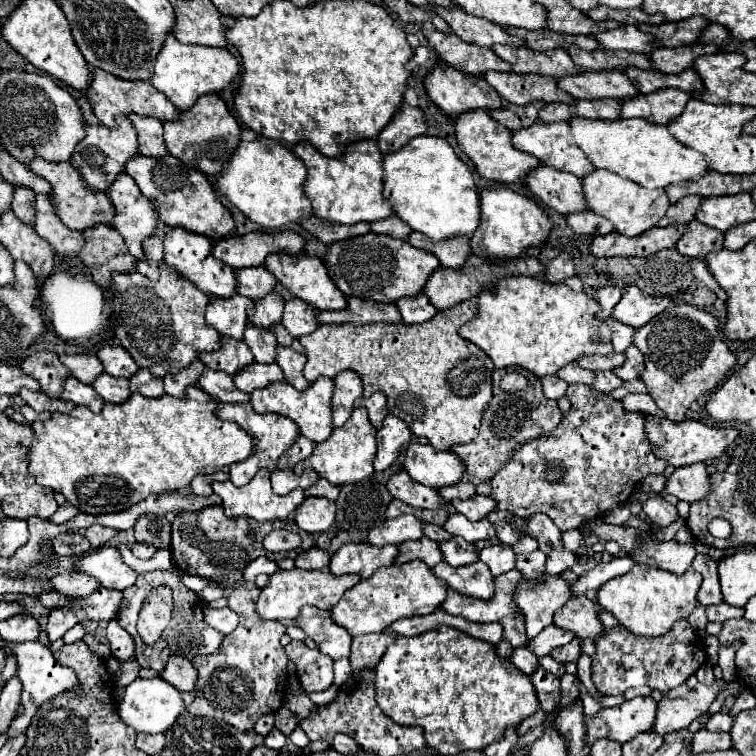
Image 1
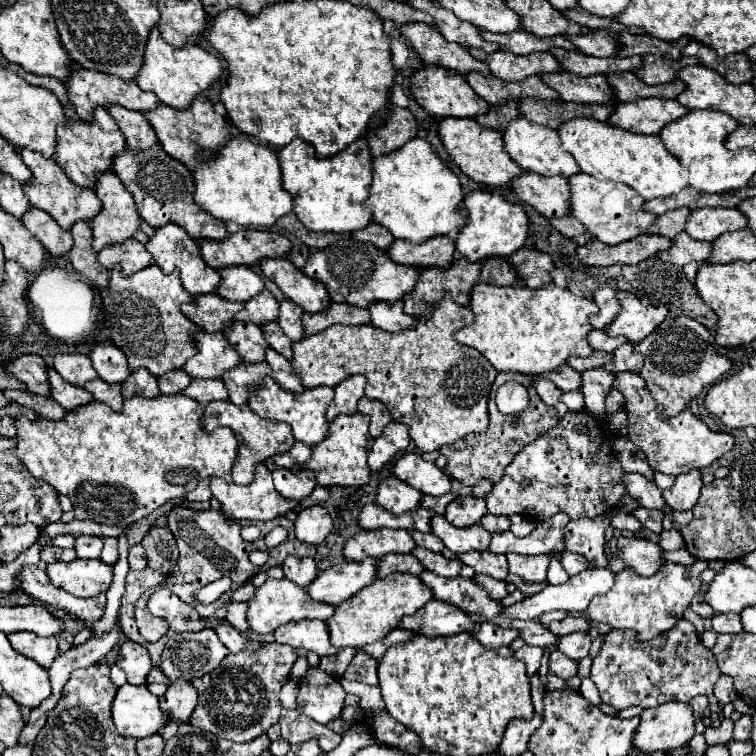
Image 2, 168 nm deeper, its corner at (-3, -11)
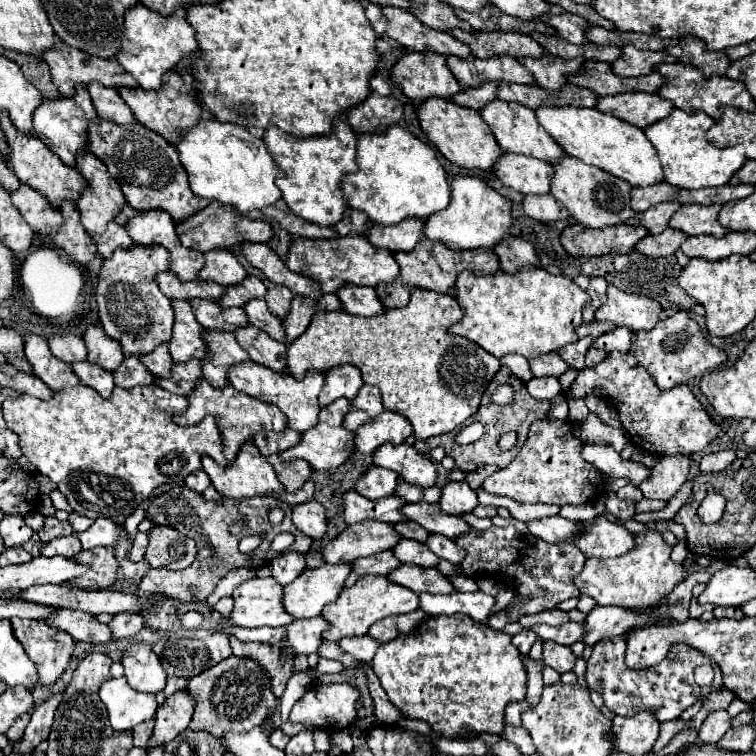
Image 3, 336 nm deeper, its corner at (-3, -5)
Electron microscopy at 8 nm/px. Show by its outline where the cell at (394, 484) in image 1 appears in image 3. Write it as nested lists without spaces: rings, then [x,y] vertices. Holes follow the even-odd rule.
[[[371,467],[359,481],[355,491],[361,493],[367,499],[381,499],[381,497],[389,497],[395,495],[395,489],[399,487],[399,483],[403,481],[403,477],[399,477],[399,473],[383,469],[383,467]]]

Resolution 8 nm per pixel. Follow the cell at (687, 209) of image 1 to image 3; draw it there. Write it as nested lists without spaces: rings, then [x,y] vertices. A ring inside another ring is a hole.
[[[667,201],[667,203],[659,203],[659,205],[653,205],[649,207],[647,211],[643,213],[637,213],[635,219],[627,221],[629,225],[641,225],[645,227],[651,235],[657,235],[661,233],[663,229],[669,227],[669,219],[673,217],[673,213],[681,207],[681,203],[677,201]]]

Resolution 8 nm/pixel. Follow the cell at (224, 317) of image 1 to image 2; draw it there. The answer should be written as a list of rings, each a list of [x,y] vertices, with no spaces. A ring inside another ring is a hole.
[[[211,293],[211,295],[193,297],[193,303],[183,305],[181,309],[183,309],[183,313],[189,313],[189,319],[193,319],[193,315],[199,317],[197,327],[201,327],[205,331],[223,331],[225,327],[231,325],[235,313],[243,309],[243,303],[227,301],[227,299]]]

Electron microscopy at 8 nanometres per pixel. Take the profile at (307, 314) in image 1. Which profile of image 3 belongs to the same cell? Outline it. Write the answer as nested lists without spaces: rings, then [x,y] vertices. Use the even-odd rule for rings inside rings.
[[[273,285],[273,287],[267,291],[265,301],[267,301],[269,309],[271,309],[277,317],[287,317],[287,313],[291,311],[293,293],[291,293],[285,285]]]

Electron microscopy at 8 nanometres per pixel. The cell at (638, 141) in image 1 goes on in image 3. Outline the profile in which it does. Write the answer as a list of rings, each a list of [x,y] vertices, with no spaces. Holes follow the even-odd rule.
[[[545,107],[537,109],[539,123],[547,129],[547,133],[563,147],[563,151],[587,165],[595,165],[633,187],[647,187],[657,185],[665,181],[663,165],[659,161],[659,155],[655,153],[655,147],[645,137],[645,133],[639,127],[633,127],[617,117],[599,113],[597,109],[583,109],[583,107]]]

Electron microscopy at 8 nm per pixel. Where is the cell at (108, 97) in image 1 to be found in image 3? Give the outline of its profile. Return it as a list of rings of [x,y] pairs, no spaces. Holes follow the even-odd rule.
[[[57,41],[55,47],[51,51],[47,51],[43,55],[45,63],[49,65],[49,71],[51,71],[51,81],[57,85],[59,93],[63,97],[73,97],[75,95],[75,87],[81,83],[81,85],[89,85],[93,81],[105,85],[105,87],[129,87],[129,89],[137,89],[139,83],[115,61],[115,59],[99,59],[99,57],[87,57],[83,51],[75,49],[75,47],[69,47],[67,43],[63,41]]]

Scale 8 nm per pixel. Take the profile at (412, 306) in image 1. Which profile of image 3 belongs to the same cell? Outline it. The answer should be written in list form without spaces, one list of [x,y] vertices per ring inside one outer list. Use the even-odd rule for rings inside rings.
[[[347,287],[339,289],[339,299],[343,303],[343,309],[351,315],[363,315],[363,317],[375,317],[383,315],[387,307],[379,299],[377,291],[373,287]]]

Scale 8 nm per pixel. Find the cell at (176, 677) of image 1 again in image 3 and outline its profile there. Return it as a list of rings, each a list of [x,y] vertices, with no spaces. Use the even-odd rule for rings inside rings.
[[[177,691],[171,697],[165,699],[165,703],[159,705],[157,717],[155,717],[155,729],[151,737],[151,747],[165,745],[179,733],[183,733],[193,717],[195,701],[187,691]]]

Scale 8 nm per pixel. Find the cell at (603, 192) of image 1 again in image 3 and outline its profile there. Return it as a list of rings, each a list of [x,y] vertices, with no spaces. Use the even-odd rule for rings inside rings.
[[[565,157],[557,165],[553,165],[553,169],[555,169],[555,177],[551,183],[551,195],[569,209],[571,217],[577,223],[591,229],[603,229],[603,227],[627,223],[627,219],[637,215],[629,207],[631,185],[627,185],[625,181],[619,181],[617,177],[611,177],[609,173],[603,173],[597,167],[583,165],[573,157]]]

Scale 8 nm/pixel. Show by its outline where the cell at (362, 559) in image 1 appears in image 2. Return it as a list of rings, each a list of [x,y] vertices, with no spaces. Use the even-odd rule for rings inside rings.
[[[363,559],[359,563],[343,561],[319,573],[307,587],[307,595],[311,595],[311,599],[319,603],[339,605],[345,599],[353,597],[357,591],[361,591],[365,585],[373,583],[375,573],[377,573],[375,559]]]

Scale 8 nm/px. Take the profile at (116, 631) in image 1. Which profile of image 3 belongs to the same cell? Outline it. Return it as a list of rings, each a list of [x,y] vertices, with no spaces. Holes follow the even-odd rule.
[[[143,641],[131,643],[125,649],[121,663],[125,667],[127,683],[135,691],[145,691],[145,693],[163,691],[167,675],[149,643],[143,643]]]

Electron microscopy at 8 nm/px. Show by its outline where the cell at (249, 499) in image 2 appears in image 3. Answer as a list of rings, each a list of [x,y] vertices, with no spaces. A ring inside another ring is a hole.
[[[245,443],[243,449],[239,451],[239,457],[235,459],[233,465],[221,467],[213,459],[203,457],[203,469],[209,475],[213,487],[227,499],[241,501],[241,499],[251,499],[251,497],[267,497],[271,493],[283,493],[283,483],[275,477],[275,469],[271,469],[271,463],[255,449],[253,443]],[[255,453],[255,455],[253,455]]]

